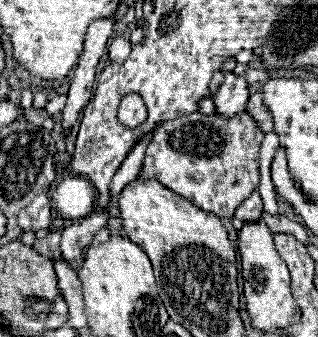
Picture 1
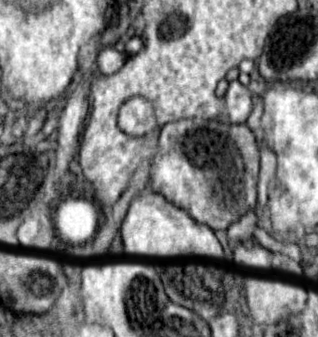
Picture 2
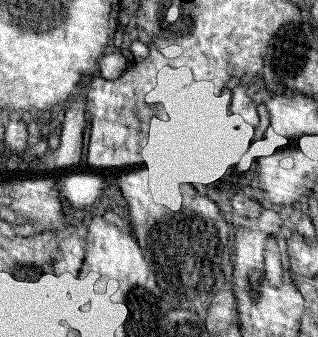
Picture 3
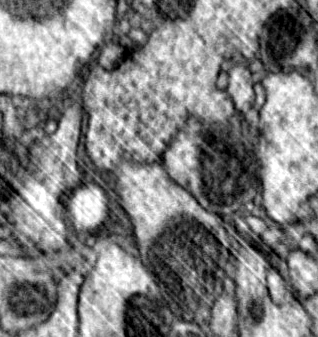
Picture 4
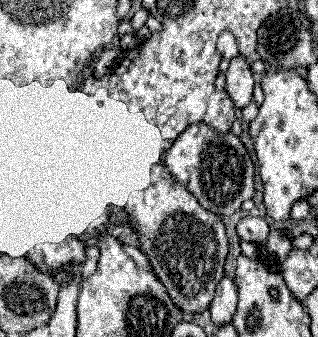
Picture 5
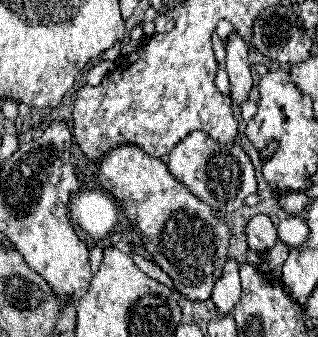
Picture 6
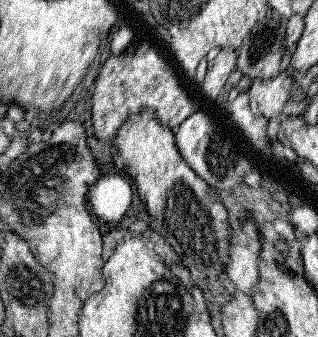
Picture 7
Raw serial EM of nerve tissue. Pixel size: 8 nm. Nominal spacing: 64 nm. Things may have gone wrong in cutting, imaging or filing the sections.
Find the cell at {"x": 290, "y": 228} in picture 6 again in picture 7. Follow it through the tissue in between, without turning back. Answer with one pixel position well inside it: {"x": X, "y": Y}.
{"x": 305, "y": 220}

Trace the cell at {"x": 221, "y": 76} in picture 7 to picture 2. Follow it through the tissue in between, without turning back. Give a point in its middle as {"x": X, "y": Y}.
{"x": 239, "y": 101}

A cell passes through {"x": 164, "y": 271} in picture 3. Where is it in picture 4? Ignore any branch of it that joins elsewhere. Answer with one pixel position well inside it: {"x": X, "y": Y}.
{"x": 186, "y": 249}

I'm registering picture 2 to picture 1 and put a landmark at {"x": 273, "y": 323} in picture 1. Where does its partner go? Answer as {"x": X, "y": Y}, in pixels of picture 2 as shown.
{"x": 275, "y": 302}

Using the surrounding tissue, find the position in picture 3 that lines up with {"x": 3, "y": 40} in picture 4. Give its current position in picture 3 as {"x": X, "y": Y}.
{"x": 5, "y": 56}

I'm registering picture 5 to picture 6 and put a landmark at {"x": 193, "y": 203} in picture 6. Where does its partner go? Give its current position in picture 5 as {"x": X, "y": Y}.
{"x": 189, "y": 201}

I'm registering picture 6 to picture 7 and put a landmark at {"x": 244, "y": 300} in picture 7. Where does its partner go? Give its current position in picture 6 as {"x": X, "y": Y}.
{"x": 226, "y": 309}

